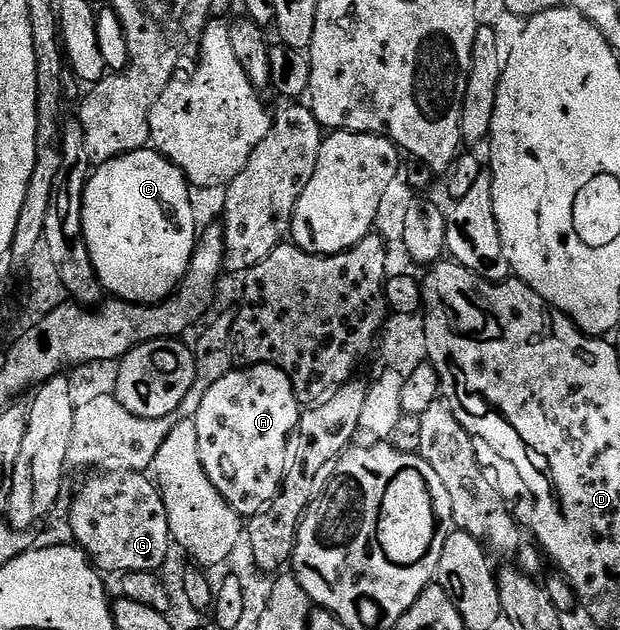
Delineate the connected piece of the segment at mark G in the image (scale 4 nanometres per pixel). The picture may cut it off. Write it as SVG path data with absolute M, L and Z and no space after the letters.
M119 471L118 480L94 476L70 504L70 532L73 543L86 553L99 573L155 572L170 556L172 537L168 510L157 483L149 475Z

